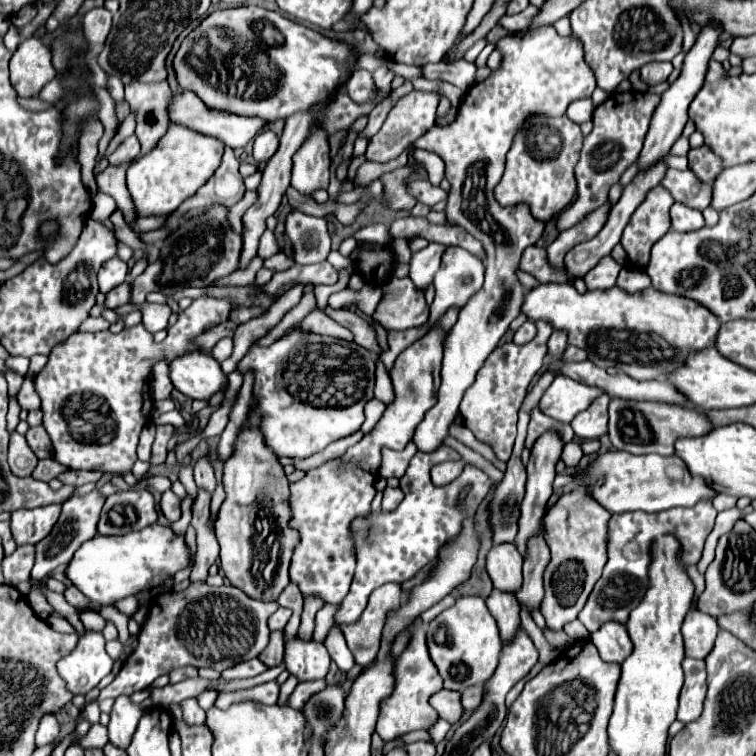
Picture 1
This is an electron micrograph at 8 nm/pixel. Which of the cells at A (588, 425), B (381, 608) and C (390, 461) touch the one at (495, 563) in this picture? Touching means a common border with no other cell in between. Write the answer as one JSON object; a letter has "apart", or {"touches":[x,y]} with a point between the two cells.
{"A":"apart","B":"apart","C":"apart"}

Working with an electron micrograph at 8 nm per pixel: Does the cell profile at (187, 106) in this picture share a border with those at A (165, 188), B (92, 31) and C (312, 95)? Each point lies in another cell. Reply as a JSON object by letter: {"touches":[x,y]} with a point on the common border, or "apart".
{"A":{"touches":[199,132]},"B":"apart","C":{"touches":[224,110]}}

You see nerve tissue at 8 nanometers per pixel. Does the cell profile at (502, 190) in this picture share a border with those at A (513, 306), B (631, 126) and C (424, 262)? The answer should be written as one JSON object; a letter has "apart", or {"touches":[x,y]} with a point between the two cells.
{"A":{"touches":[509,151]},"B":{"touches":[575,179]},"C":"apart"}

